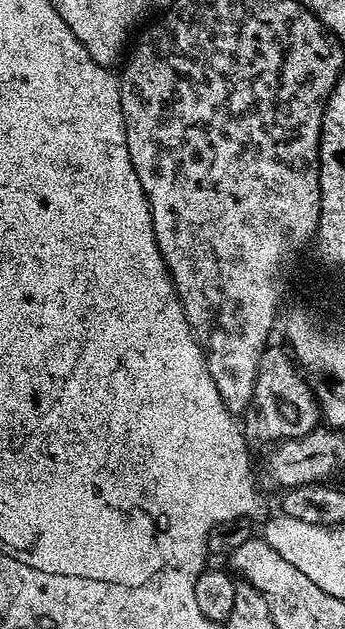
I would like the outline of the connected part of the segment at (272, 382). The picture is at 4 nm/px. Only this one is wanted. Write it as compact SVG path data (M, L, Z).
M263 373L261 379L256 379L250 403L243 414L244 433L250 442L278 443L282 440L299 440L300 437L309 434L318 428L321 419L321 410L318 398L314 394L312 386L303 387L297 379L289 379L285 373Z

